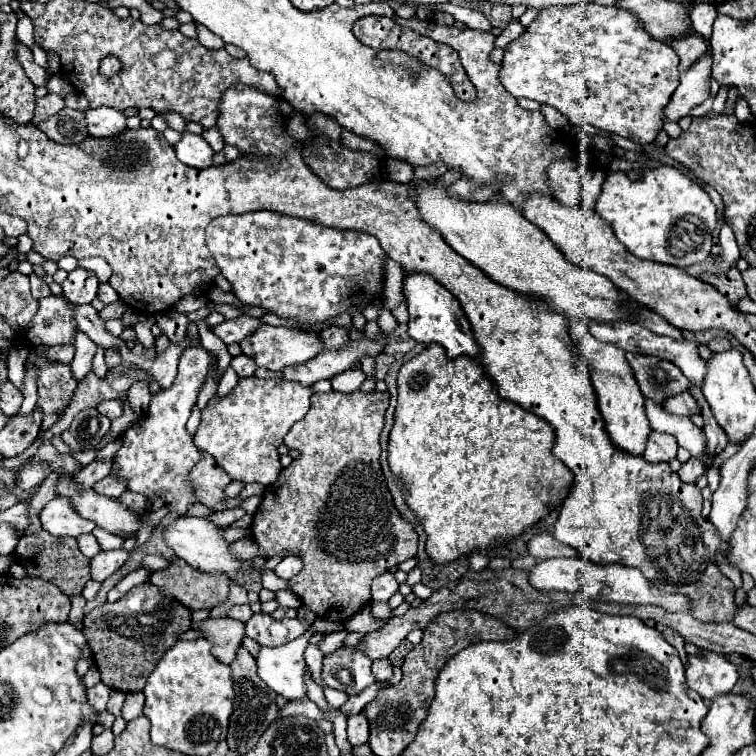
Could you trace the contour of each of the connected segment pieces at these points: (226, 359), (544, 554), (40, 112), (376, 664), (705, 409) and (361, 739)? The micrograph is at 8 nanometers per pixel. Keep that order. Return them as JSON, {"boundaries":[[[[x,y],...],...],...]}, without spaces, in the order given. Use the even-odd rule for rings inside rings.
{"boundaries":[[[[199,320],[197,322],[199,326],[199,338],[201,338],[201,346],[207,348],[209,352],[213,352],[219,362],[217,362],[217,380],[223,376],[223,372],[229,368],[229,362],[231,362],[231,354],[227,352],[227,346],[205,326],[205,320]]],[[[543,532],[543,534],[535,534],[529,544],[527,544],[527,550],[531,556],[539,558],[539,560],[545,560],[545,558],[557,558],[557,556],[575,556],[575,548],[571,546],[565,546],[561,542],[557,542],[553,538],[551,532]]],[[[47,94],[43,98],[37,98],[37,108],[35,108],[35,116],[33,116],[33,124],[41,122],[43,118],[57,114],[59,110],[65,108],[65,100],[59,94]]],[[[381,658],[381,660],[373,660],[373,672],[377,680],[389,680],[393,676],[393,666],[389,658]]],[[[691,384],[691,386],[689,386],[689,392],[697,398],[699,408],[701,408],[701,416],[705,418],[703,432],[707,434],[707,450],[709,450],[709,454],[721,454],[723,448],[725,448],[727,442],[729,442],[725,430],[723,430],[721,426],[717,426],[717,420],[715,420],[715,416],[711,414],[711,408],[709,408],[703,392],[701,392],[701,386]]],[[[355,714],[355,716],[349,716],[349,726],[347,726],[347,736],[349,736],[349,742],[353,746],[359,746],[359,744],[365,744],[369,740],[369,722],[365,718],[365,714]]]]}

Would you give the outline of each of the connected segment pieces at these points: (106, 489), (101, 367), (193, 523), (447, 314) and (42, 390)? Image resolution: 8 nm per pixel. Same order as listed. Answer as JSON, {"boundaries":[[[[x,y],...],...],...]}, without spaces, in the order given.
{"boundaries":[[[[107,476],[101,482],[95,484],[95,490],[99,490],[99,494],[111,496],[111,498],[119,498],[125,490],[127,490],[127,480],[123,482],[123,478],[119,476]]],[[[97,346],[97,352],[95,352],[95,356],[93,356],[93,372],[99,376],[99,378],[103,378],[105,374],[107,374],[107,364],[105,364],[105,360],[103,360],[103,348],[99,348]]],[[[175,518],[169,526],[163,528],[163,540],[171,550],[175,550],[175,556],[183,558],[197,570],[209,574],[227,574],[229,578],[233,578],[241,568],[241,562],[229,554],[229,544],[219,534],[219,528],[211,524],[207,518]]],[[[411,272],[411,274],[405,274],[403,294],[405,294],[407,306],[409,306],[409,336],[415,342],[439,344],[447,350],[447,354],[451,358],[459,358],[459,356],[467,356],[467,358],[473,358],[473,360],[481,358],[481,348],[475,342],[471,324],[465,318],[461,304],[457,302],[457,298],[451,292],[447,292],[431,276]]],[[[35,346],[31,348],[27,362],[37,364],[41,370],[37,376],[37,386],[39,386],[37,406],[43,410],[43,414],[61,412],[71,402],[75,392],[75,378],[71,374],[71,368],[67,364],[49,362],[41,358],[35,352]]]]}

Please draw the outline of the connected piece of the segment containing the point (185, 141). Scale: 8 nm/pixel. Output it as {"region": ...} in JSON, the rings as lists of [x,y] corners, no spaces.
{"region":[[[189,132],[181,134],[181,140],[175,144],[175,152],[177,152],[177,158],[191,168],[209,168],[211,166],[213,150],[197,134],[189,134]]]}

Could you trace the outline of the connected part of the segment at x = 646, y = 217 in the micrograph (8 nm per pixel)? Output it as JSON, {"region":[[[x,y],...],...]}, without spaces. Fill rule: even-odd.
{"region":[[[667,164],[641,170],[641,180],[631,180],[627,172],[607,174],[595,212],[611,224],[617,240],[625,244],[631,254],[677,268],[691,266],[709,256],[713,244],[711,232],[717,226],[715,204],[709,194],[699,184],[689,180],[679,168]],[[685,216],[697,216],[699,220]],[[691,222],[703,230],[699,240],[691,240],[691,228],[687,228]]]}

